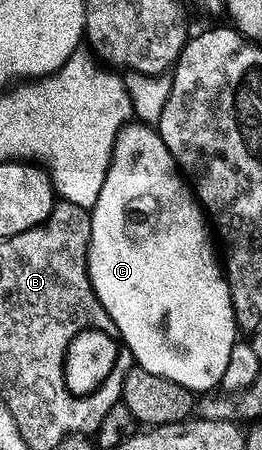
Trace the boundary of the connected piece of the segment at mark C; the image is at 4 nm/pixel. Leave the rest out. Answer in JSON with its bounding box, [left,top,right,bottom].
[90,122,236,394]

